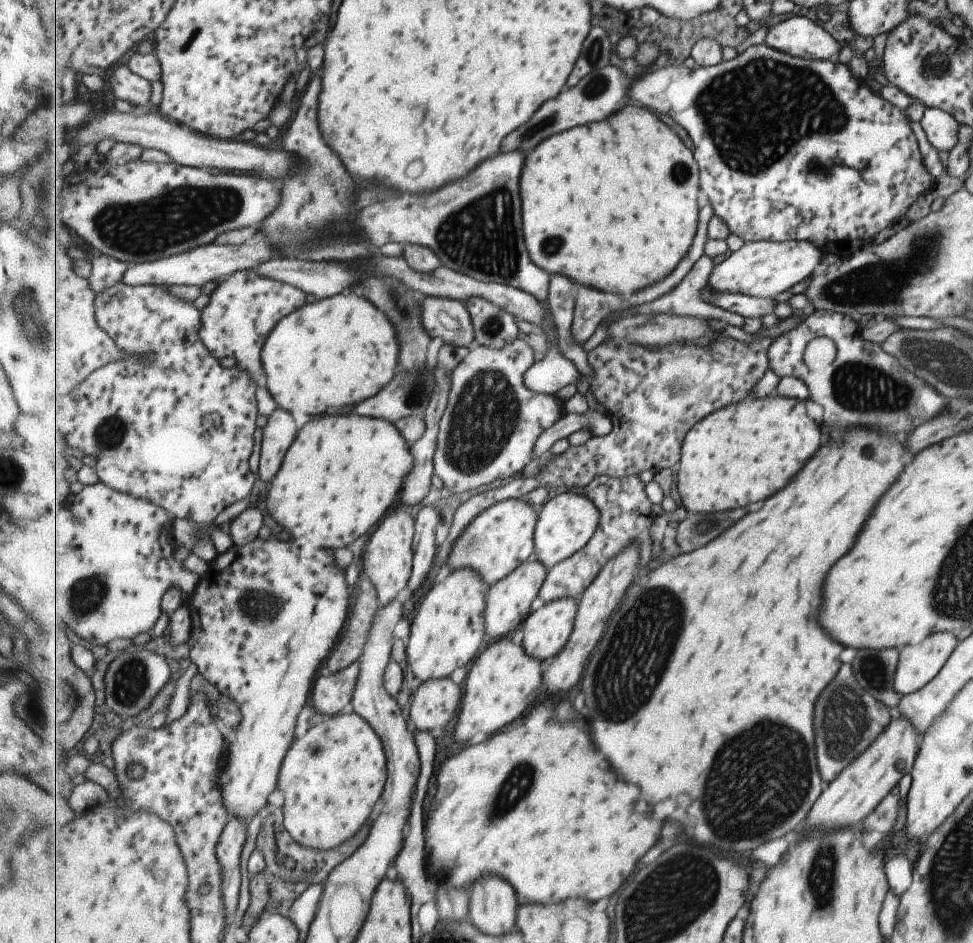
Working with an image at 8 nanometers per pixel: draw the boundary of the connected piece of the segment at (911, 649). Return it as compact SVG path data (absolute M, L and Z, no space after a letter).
M937 631L914 645L899 650L892 687L900 695L908 695L929 682L945 664L957 646L956 633Z

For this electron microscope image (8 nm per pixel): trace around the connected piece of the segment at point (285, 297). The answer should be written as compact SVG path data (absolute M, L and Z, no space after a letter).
M253 269L240 270L209 289L209 302L202 309L200 335L216 357L233 357L235 366L263 382L265 370L262 351L271 330L307 302L307 294L293 284L259 276Z

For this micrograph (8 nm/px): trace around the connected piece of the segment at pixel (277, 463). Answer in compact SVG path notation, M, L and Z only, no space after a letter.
M284 408L277 410L267 418L263 428L260 450L259 477L266 483L272 482L281 470L286 454L295 442L299 432L296 418Z

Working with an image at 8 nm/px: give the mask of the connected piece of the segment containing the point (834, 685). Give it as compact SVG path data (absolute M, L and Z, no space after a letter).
M849 664L839 666L833 680L819 692L813 708L813 730L815 730L815 760L823 782L833 780L837 774L872 744L881 730L888 725L892 711L882 702L874 699L856 681Z

